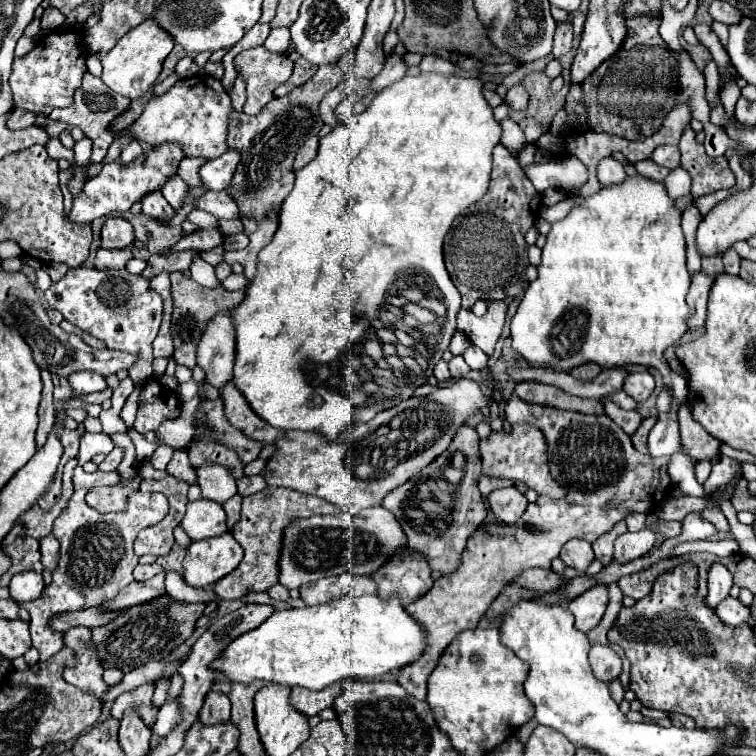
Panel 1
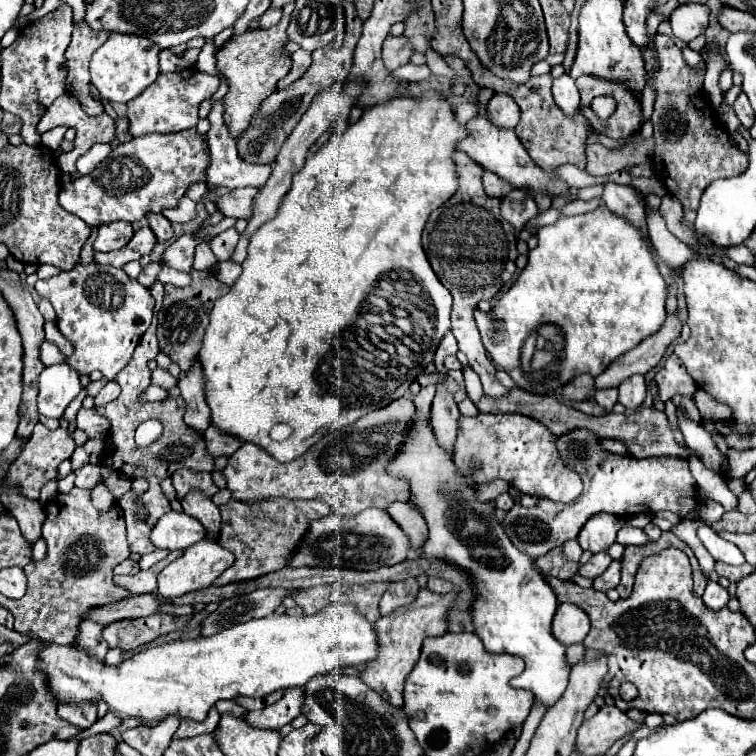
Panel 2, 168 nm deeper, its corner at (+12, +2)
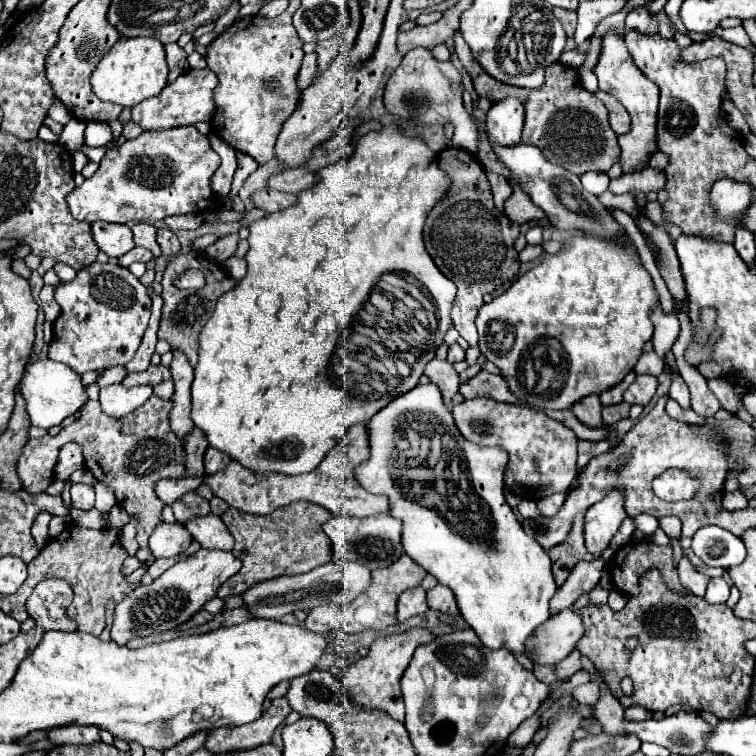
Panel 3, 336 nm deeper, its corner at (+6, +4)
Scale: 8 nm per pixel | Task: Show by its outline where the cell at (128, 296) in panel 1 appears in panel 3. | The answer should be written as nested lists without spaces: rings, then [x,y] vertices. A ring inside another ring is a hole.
[[[92,263],[76,273],[68,283],[56,287],[56,303],[62,313],[54,323],[54,339],[48,357],[66,363],[80,375],[86,371],[126,365],[138,351],[148,327],[152,299],[138,277],[118,263]]]

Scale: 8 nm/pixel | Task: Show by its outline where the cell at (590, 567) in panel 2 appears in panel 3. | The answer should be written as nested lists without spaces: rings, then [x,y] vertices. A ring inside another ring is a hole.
[[[594,559],[594,561],[578,561],[576,567],[572,569],[570,577],[566,579],[566,583],[556,591],[554,599],[550,601],[550,607],[554,613],[572,607],[574,601],[590,591],[592,587],[598,585],[600,577],[604,573],[604,561],[602,559]]]

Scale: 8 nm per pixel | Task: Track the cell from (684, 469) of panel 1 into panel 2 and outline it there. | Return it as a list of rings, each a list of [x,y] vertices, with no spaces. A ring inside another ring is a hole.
[[[702,525],[698,529],[698,539],[702,541],[702,545],[708,549],[708,553],[716,561],[722,561],[722,563],[728,563],[728,565],[742,565],[742,563],[746,563],[742,551],[734,543],[722,539],[710,525]]]

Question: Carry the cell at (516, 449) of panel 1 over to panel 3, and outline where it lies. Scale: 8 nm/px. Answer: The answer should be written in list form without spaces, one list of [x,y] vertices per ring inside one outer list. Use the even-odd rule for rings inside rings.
[[[470,399],[470,401],[464,401],[462,405],[454,405],[452,415],[454,415],[458,431],[470,443],[502,447],[508,451],[508,465],[504,471],[504,483],[512,493],[520,495],[522,499],[538,501],[538,499],[554,495],[554,493],[566,493],[578,475],[578,465],[576,465],[578,437],[566,425],[546,417],[540,411],[532,411],[528,407],[518,407],[518,405],[510,405],[510,403],[498,403],[494,399]]]

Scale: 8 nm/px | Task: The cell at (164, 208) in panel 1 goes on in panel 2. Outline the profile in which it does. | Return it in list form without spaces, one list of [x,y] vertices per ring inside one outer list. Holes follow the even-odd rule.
[[[152,213],[152,215],[148,215],[148,223],[150,223],[150,229],[154,231],[158,243],[164,243],[164,241],[168,241],[168,239],[174,237],[174,231],[172,231],[170,221],[166,217]]]

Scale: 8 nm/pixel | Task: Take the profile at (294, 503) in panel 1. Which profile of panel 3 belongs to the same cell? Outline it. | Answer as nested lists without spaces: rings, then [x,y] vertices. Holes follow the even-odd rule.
[[[310,501],[290,503],[270,515],[250,515],[240,509],[230,507],[222,521],[236,539],[232,553],[242,561],[242,569],[222,583],[218,597],[240,595],[242,591],[254,587],[260,581],[268,581],[280,575],[308,573],[314,567],[326,565],[330,561],[330,539],[322,531],[322,523],[328,521],[332,513]]]

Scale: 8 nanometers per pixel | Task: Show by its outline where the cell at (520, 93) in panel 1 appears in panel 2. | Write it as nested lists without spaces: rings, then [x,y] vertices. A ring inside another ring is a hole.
[[[496,93],[490,99],[486,111],[488,111],[488,119],[498,129],[514,129],[520,121],[520,107],[510,95],[504,95],[504,93]]]

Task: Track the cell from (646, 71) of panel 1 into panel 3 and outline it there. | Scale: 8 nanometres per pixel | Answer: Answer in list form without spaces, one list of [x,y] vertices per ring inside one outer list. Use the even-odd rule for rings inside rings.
[[[598,91],[596,97],[606,105],[608,113],[610,113],[610,127],[612,127],[612,131],[616,135],[628,133],[630,131],[630,125],[632,125],[632,119],[630,119],[626,107],[620,101],[616,101],[612,95],[604,93],[604,91]]]

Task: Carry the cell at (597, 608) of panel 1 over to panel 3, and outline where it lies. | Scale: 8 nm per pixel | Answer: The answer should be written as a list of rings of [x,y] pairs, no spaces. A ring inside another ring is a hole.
[[[566,609],[552,615],[538,631],[534,631],[534,647],[538,647],[538,663],[550,665],[566,659],[584,635],[580,613]]]

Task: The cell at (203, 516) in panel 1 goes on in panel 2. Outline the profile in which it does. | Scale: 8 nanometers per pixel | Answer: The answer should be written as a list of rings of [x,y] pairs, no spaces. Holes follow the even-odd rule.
[[[170,511],[158,519],[150,533],[150,541],[156,549],[188,549],[204,539],[204,527],[186,513]]]

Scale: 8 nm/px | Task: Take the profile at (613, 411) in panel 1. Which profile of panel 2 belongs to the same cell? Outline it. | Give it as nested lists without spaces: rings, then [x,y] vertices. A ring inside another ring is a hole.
[[[598,389],[594,399],[600,407],[604,407],[606,411],[612,411],[614,403],[618,401],[618,389]]]

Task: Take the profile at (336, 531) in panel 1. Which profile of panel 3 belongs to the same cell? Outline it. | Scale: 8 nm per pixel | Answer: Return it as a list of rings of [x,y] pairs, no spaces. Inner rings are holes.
[[[378,513],[370,517],[330,517],[322,525],[324,533],[332,541],[332,561],[356,561],[368,569],[388,567],[390,563],[398,561],[404,555],[402,547],[402,521],[392,517],[390,513]]]

